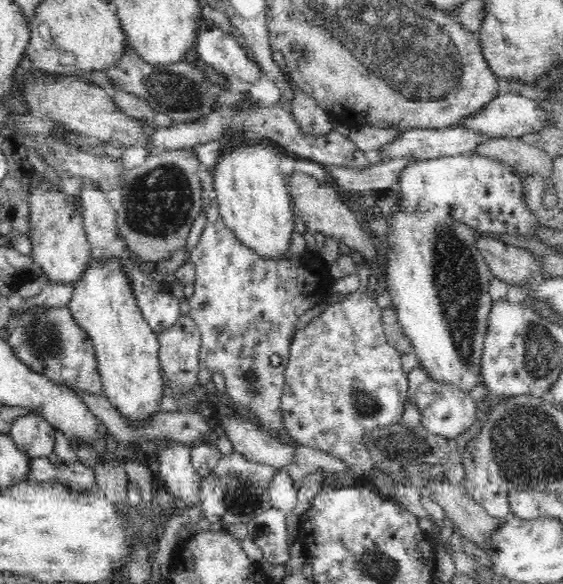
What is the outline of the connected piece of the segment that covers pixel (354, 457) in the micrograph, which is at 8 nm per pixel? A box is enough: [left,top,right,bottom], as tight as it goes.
[281,290,408,478]

